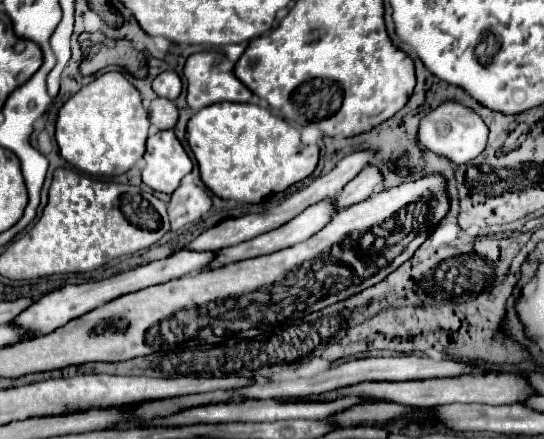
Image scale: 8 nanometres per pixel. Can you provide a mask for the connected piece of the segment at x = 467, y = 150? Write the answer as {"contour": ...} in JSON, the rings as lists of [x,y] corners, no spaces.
{"contour":[[[445,100],[435,110],[431,110],[425,118],[421,118],[419,128],[417,128],[417,138],[431,152],[447,156],[455,164],[467,164],[469,160],[477,158],[485,150],[489,128],[473,108],[467,108],[465,104],[459,104],[457,100]]]}

